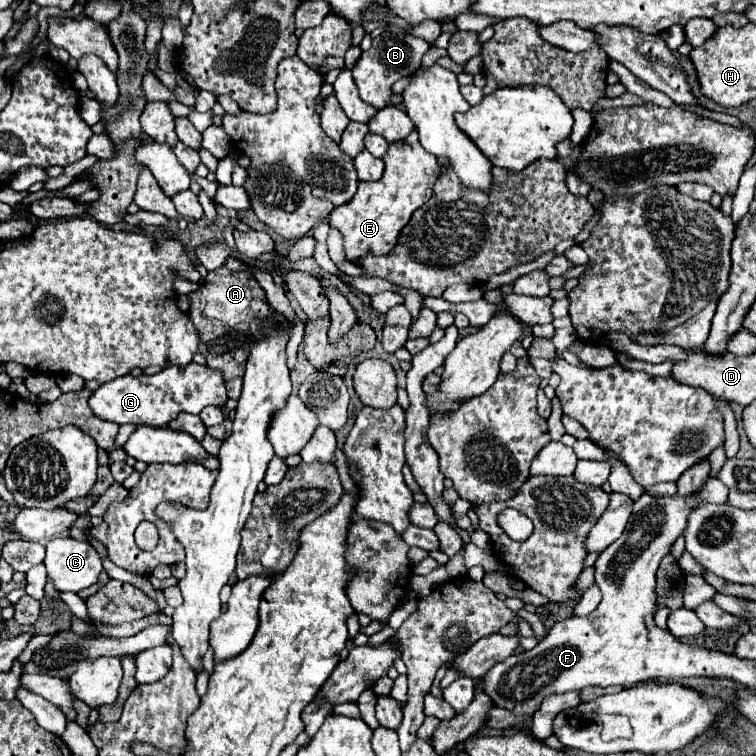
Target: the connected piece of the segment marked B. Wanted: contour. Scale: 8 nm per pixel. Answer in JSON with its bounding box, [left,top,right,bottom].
[351,32,429,110]

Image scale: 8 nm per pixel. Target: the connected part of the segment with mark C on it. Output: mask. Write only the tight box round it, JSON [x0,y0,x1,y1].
[43,536,103,592]

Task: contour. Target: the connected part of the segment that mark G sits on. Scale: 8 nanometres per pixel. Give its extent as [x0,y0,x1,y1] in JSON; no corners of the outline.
[89,362,227,426]

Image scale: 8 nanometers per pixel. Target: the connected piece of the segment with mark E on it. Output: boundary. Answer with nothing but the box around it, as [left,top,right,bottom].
[329,132,439,264]

